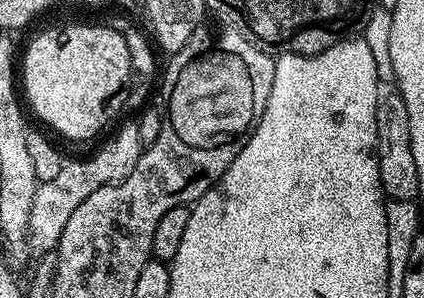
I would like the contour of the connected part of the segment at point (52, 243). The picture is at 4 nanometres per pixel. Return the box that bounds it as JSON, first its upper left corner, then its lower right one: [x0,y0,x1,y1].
[26,121,144,255]

